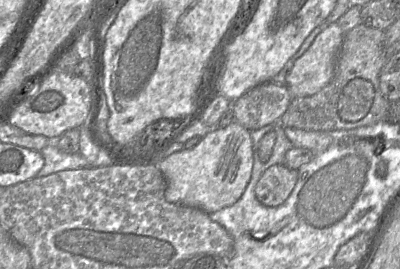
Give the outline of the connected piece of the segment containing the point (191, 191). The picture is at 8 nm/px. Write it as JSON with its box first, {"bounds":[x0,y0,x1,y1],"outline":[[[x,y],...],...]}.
{"bounds":[155,121,253,214],"outline":[[[234,121],[209,132],[195,147],[174,153],[155,165],[165,177],[167,201],[211,214],[235,204],[250,181],[253,169],[251,131]]]}

